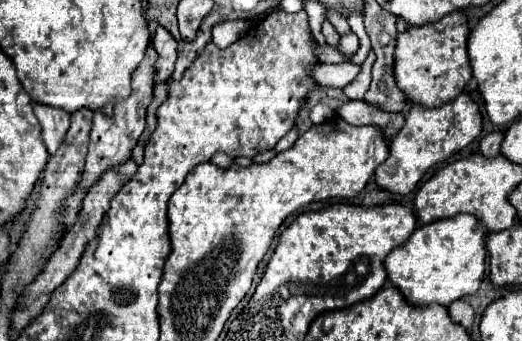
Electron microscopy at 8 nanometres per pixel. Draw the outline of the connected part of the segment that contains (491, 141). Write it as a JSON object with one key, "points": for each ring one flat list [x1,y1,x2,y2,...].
{"points":[[494,131,494,133,488,133,482,141,480,141,480,153,484,157,496,157,500,153,500,143,502,143,502,133,500,131]]}

